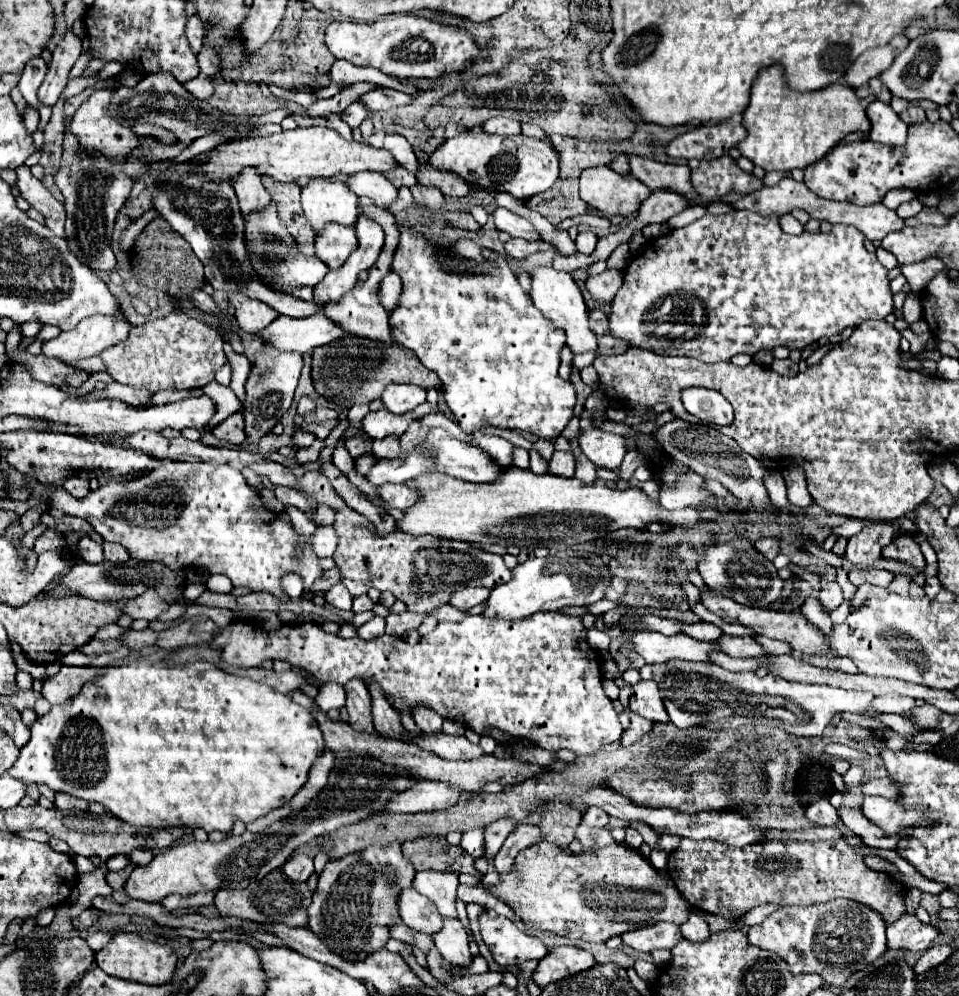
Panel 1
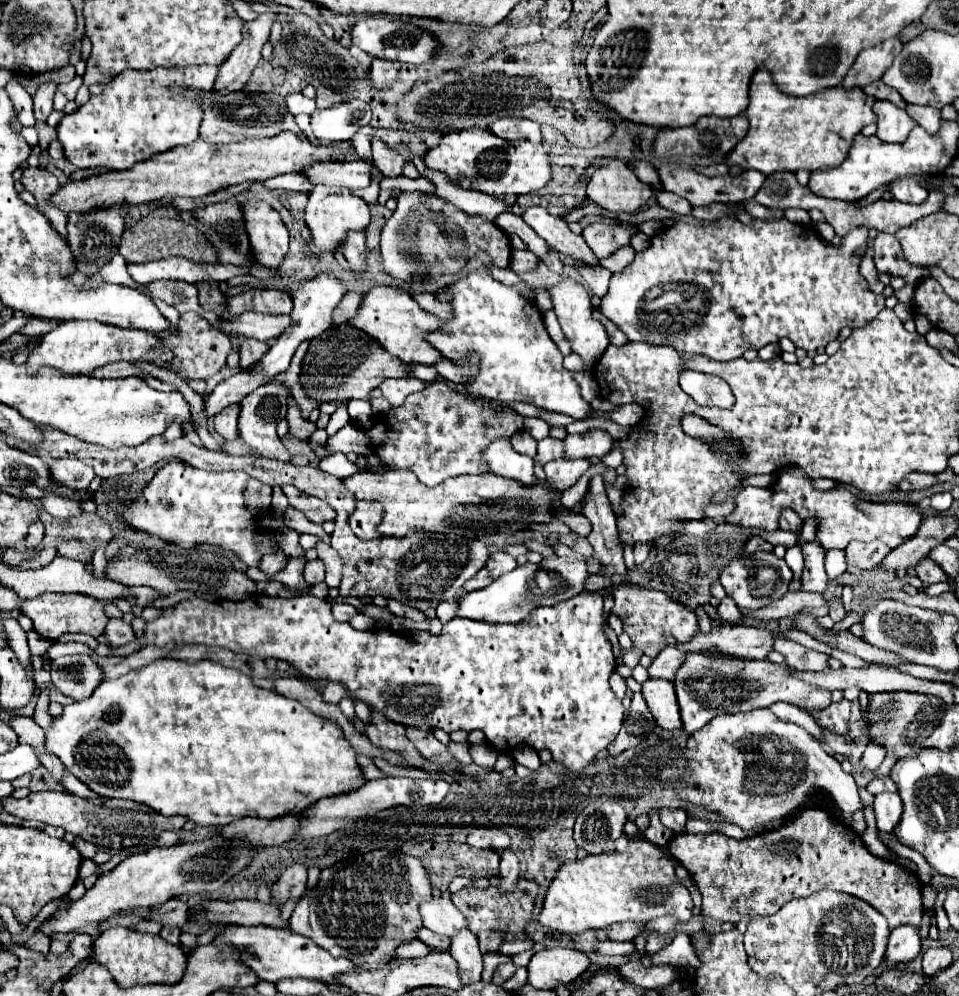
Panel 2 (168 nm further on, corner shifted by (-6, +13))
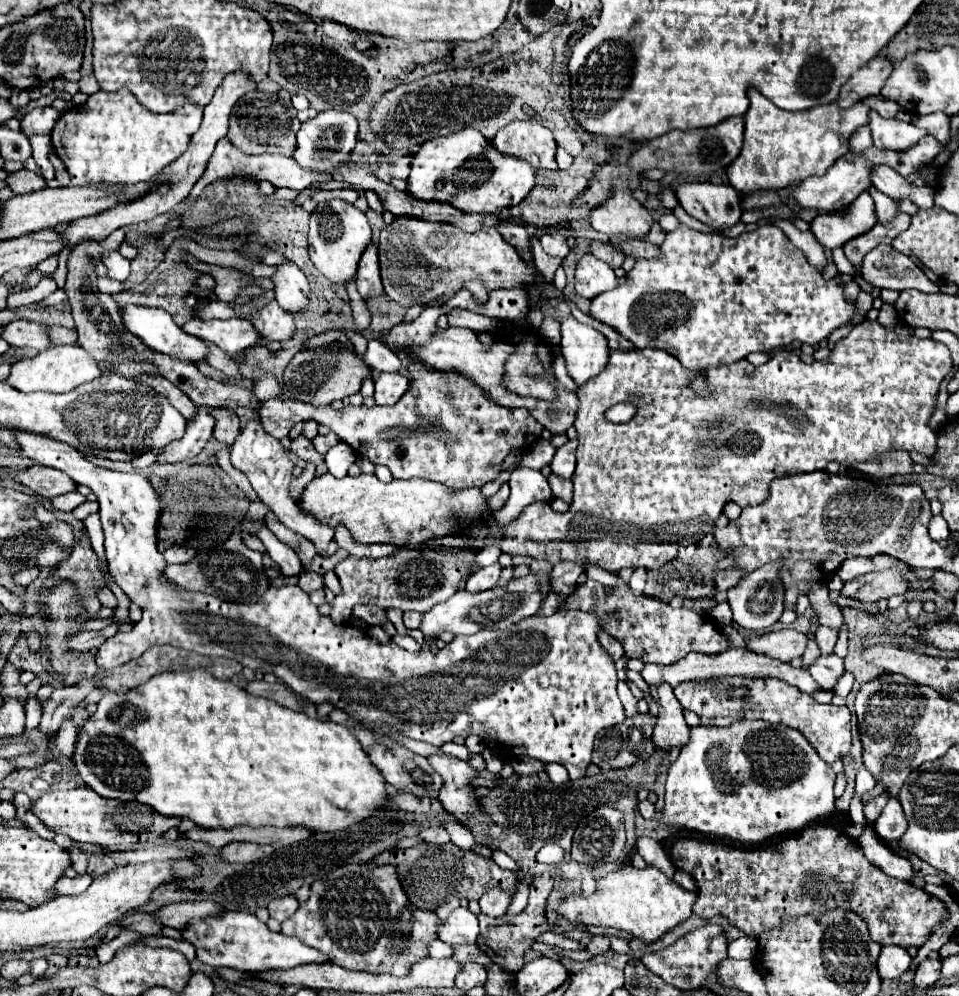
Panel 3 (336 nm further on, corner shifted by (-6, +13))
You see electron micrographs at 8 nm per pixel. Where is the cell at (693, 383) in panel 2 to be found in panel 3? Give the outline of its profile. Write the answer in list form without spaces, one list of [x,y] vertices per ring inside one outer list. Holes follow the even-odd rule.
[[[680,224],[674,232],[666,234],[666,240],[660,244],[660,256],[658,258],[638,258],[634,268],[626,274],[626,280],[622,284],[618,284],[614,290],[602,292],[596,298],[592,298],[592,306],[590,306],[590,316],[594,316],[596,320],[600,320],[600,322],[612,326],[614,330],[618,330],[636,348],[662,348],[662,350],[670,352],[674,358],[678,358],[680,364],[690,372],[688,382],[692,382],[692,392],[698,394],[698,396],[710,396],[712,394],[712,390],[704,382],[704,372],[708,368],[728,366],[736,360],[746,358],[750,352],[766,352],[766,350],[776,348],[776,346],[790,346],[790,342],[794,342],[794,340],[810,344],[810,346],[820,344],[820,342],[828,340],[828,336],[836,328],[852,326],[856,314],[858,314],[856,302],[850,302],[844,296],[844,282],[838,282],[836,278],[824,280],[824,270],[818,268],[818,266],[812,266],[808,262],[806,254],[800,248],[796,248],[780,228],[776,228],[772,224],[758,226],[754,232],[744,232],[738,238],[728,238],[724,234],[702,234],[702,232],[696,232],[696,230]]]

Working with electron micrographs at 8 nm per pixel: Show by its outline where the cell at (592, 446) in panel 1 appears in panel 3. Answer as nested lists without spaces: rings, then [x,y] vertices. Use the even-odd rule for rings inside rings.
[[[578,438],[568,440],[562,448],[558,448],[556,456],[550,464],[550,470],[558,476],[570,478],[574,474],[574,468],[576,468],[576,448],[578,448]]]

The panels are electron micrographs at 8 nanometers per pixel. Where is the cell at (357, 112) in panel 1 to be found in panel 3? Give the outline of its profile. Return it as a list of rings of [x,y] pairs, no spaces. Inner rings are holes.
[[[324,110],[316,118],[300,126],[294,160],[300,162],[300,166],[312,166],[312,160],[328,160],[332,164],[340,164],[348,158],[348,152],[354,148],[356,140],[358,140],[358,120],[354,114],[342,110]]]

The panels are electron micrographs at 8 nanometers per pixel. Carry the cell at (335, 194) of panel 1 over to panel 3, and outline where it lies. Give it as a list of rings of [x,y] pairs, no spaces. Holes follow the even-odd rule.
[[[332,198],[324,204],[318,204],[310,216],[310,258],[328,280],[336,284],[346,284],[356,276],[360,254],[364,252],[364,246],[370,244],[370,236],[372,230],[366,214],[342,198]]]

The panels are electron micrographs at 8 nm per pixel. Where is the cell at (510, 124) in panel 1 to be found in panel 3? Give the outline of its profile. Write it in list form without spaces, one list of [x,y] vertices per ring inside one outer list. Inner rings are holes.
[[[510,122],[500,128],[492,140],[502,154],[518,156],[532,162],[534,168],[556,170],[556,142],[552,132],[538,122]]]

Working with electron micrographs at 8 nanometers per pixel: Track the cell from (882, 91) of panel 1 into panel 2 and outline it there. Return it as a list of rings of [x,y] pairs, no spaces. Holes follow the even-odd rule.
[[[882,80],[868,84],[868,86],[864,88],[864,92],[866,92],[868,96],[874,96],[876,100],[888,100],[888,102],[892,102],[892,104],[900,106],[900,108],[904,108],[904,106],[906,106],[904,98],[902,98],[902,96],[900,96],[896,90],[888,88],[888,86],[886,86]]]

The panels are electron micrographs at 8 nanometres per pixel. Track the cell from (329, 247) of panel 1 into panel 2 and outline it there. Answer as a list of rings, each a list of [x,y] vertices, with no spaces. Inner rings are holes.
[[[348,232],[348,238],[346,238],[344,246],[340,248],[340,252],[348,260],[348,264],[356,276],[360,276],[366,270],[366,236],[364,236],[364,232]]]

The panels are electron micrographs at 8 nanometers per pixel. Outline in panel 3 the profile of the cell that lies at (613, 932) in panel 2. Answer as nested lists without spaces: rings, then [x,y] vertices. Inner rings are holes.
[[[596,936],[596,938],[592,938],[592,942],[586,946],[586,952],[588,952],[588,954],[602,954],[602,952],[606,952],[608,948],[610,948],[610,940],[604,938],[604,936]]]

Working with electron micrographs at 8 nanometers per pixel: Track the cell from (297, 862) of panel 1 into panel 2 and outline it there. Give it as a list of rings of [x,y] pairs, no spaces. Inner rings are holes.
[[[300,864],[290,866],[288,870],[284,870],[280,880],[270,888],[272,902],[282,906],[288,900],[302,898],[304,890],[306,890],[306,876],[308,876],[308,868],[300,866]]]

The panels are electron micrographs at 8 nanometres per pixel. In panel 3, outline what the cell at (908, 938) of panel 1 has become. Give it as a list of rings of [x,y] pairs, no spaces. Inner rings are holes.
[[[882,946],[878,958],[878,972],[882,980],[896,980],[912,964],[912,956],[902,946]]]

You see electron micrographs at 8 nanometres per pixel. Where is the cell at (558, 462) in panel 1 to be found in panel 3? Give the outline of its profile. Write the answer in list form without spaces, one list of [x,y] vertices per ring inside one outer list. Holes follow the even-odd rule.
[[[558,474],[548,476],[548,484],[552,488],[552,494],[556,498],[562,498],[564,502],[572,502],[572,480],[560,478]]]

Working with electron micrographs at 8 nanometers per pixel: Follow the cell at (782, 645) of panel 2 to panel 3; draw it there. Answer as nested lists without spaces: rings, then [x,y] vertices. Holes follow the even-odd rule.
[[[828,654],[828,656],[820,656],[818,660],[814,660],[814,664],[808,666],[808,672],[814,676],[814,680],[824,688],[824,690],[834,690],[836,680],[842,676],[844,672],[844,662],[840,656],[836,654]]]

